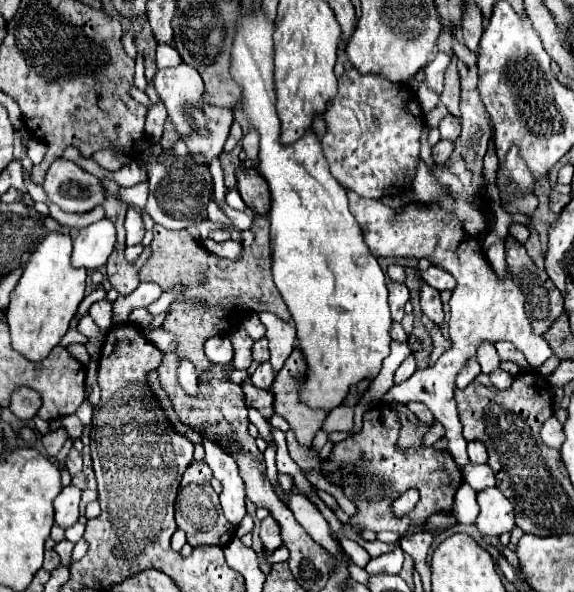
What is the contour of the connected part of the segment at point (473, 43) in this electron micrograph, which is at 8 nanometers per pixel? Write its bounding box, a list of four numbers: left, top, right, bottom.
[460,5,482,51]

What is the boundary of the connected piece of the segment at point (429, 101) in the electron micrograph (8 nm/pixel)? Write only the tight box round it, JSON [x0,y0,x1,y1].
[416,71,440,113]

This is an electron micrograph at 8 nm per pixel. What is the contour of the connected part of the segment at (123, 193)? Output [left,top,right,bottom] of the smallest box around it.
[116,181,148,207]

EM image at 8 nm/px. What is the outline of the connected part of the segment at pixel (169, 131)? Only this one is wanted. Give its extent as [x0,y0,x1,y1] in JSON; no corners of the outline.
[160,119,180,151]

